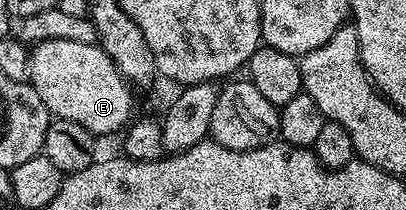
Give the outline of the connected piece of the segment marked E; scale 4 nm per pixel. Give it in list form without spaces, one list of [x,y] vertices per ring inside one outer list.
[[[48,39],[44,43],[30,49],[30,80],[40,99],[50,108],[55,118],[80,123],[92,134],[118,133],[131,124],[134,113],[134,97],[131,86],[112,63],[109,55],[102,50],[102,46],[95,43],[72,43],[72,39]]]

